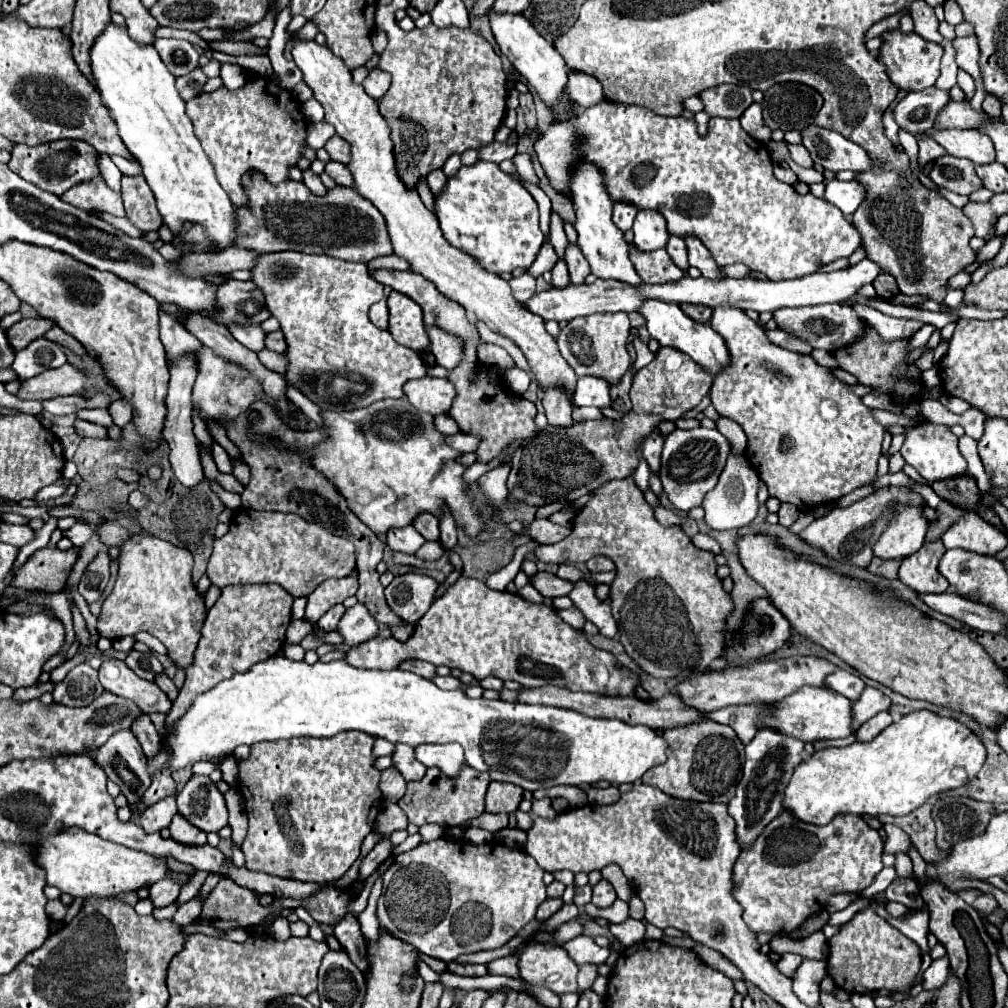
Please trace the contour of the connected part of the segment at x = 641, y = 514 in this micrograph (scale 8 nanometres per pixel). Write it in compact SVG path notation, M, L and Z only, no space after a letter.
M632 478L610 480L590 494L586 506L582 506L572 522L572 532L548 548L536 548L536 558L540 562L560 564L560 562L586 562L592 556L608 556L616 564L617 575L610 584L612 614L620 626L618 638L626 652L652 676L670 678L682 676L696 670L710 670L712 660L720 658L724 648L724 620L732 610L730 596L722 590L722 582L716 576L716 562L712 552L698 550L690 538L684 534L682 526L664 526L656 520L654 510L644 500L642 490Z

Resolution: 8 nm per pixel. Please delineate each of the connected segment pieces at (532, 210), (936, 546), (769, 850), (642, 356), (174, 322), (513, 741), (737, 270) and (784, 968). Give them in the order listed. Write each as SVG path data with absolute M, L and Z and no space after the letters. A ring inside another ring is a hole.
M478 160L472 166L460 166L456 176L446 180L444 190L434 198L434 212L438 214L440 228L452 246L464 250L466 254L478 258L482 266L490 272L510 274L516 268L528 270L536 260L540 246L544 244L544 234L538 228L538 204L520 180L506 174L498 164Z
M940 540L922 546L922 550L918 550L918 554L914 554L902 562L898 578L920 594L946 592L948 582L938 572L938 562L940 562L944 550L946 548Z
M782 810L734 864L732 896L744 908L744 922L752 932L794 934L810 914L838 892L862 892L882 870L882 838L860 816L836 816L826 826L798 822Z
M632 328L632 334L636 336L634 338L633 344L635 347L636 351L636 360L633 363L633 369L632 369L632 376L638 372L641 368L644 366L647 366L653 359L654 359L654 354L651 353L649 350L647 344L645 345L641 339L638 330L636 328Z
M160 304L160 340L168 354L168 370L170 370L170 384L168 384L168 396L166 396L166 422L164 422L164 438L170 444L170 464L176 474L176 478L184 486L196 486L202 478L202 466L198 458L198 444L192 434L192 388L198 376L198 364L194 356L202 350L202 342L186 330L182 316L190 314L190 310L182 310L174 304Z
M272 656L264 662L254 664L244 674L234 674L230 680L222 680L208 692L202 692L196 696L194 704L186 710L178 722L168 728L164 726L162 744L158 754L154 758L148 758L146 764L152 768L152 772L162 772L164 768L170 770L170 774L194 766L196 762L206 762L212 758L224 758L226 754L234 752L236 746L264 740L280 740L280 738L294 738L294 736L334 736L342 730L360 730L372 736L380 736L392 744L404 742L410 746L418 746L424 742L432 744L448 744L458 742L464 748L466 762L480 770L488 772L492 770L492 780L500 782L512 782L516 786L522 786L524 790L538 790L538 788L552 788L558 784L592 784L606 780L614 786L636 782L642 778L646 770L652 766L666 762L666 742L664 738L648 728L648 726L632 726L620 720L602 720L602 718L590 718L574 710L566 708L554 708L554 706L532 706L522 702L506 702L506 700L486 700L486 698L468 698L464 690L442 690L434 686L432 680L418 678L412 672L404 670L356 670L348 666L342 660L336 662L316 662L306 664L288 660L286 656ZM498 722L508 722L508 726L500 726L500 734L494 726ZM520 724L516 734L514 726Z
M734 264L734 266L724 266L722 268L722 274L726 278L744 278L750 270L744 266L744 264Z
M782 954L780 960L776 962L776 966L778 966L778 970L780 970L782 974L792 976L800 962L802 962L802 956L798 956L798 954Z

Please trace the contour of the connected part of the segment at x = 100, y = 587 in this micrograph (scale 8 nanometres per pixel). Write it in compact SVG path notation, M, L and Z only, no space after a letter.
M98 554L86 568L78 592L86 598L88 604L92 604L102 598L102 592L106 590L108 582L110 582L110 558L108 554Z

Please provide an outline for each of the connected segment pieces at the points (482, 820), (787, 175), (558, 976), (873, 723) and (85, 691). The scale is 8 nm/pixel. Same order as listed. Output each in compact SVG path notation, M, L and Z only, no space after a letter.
M484 812L482 816L473 818L465 822L467 828L480 827L488 830L490 834L498 834L500 830L508 828L508 816L506 814L492 814L492 812Z
M778 164L774 165L774 175L778 180L787 184L794 185L798 181L796 174L790 168L784 168Z
M526 946L520 956L520 976L532 986L550 988L556 994L578 992L578 964L560 946Z
M880 712L874 718L866 720L858 730L856 730L856 740L858 742L870 742L874 740L884 728L888 728L892 724L892 716L890 712Z
M80 664L72 668L62 682L54 688L54 700L64 706L86 706L94 702L104 692L98 682L98 672L90 664Z

